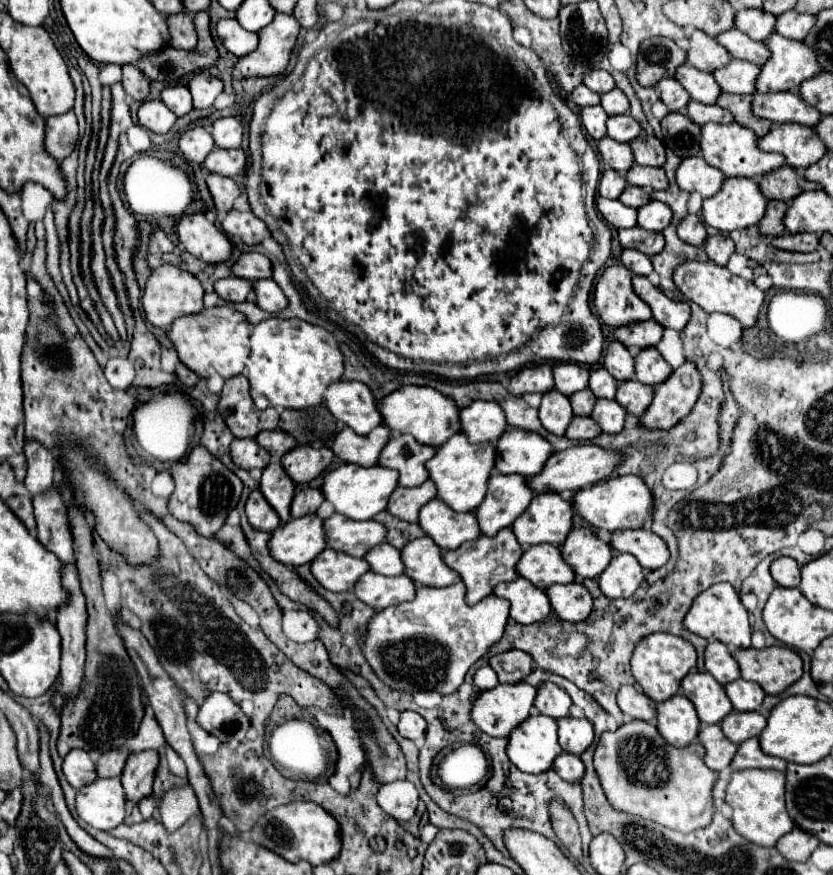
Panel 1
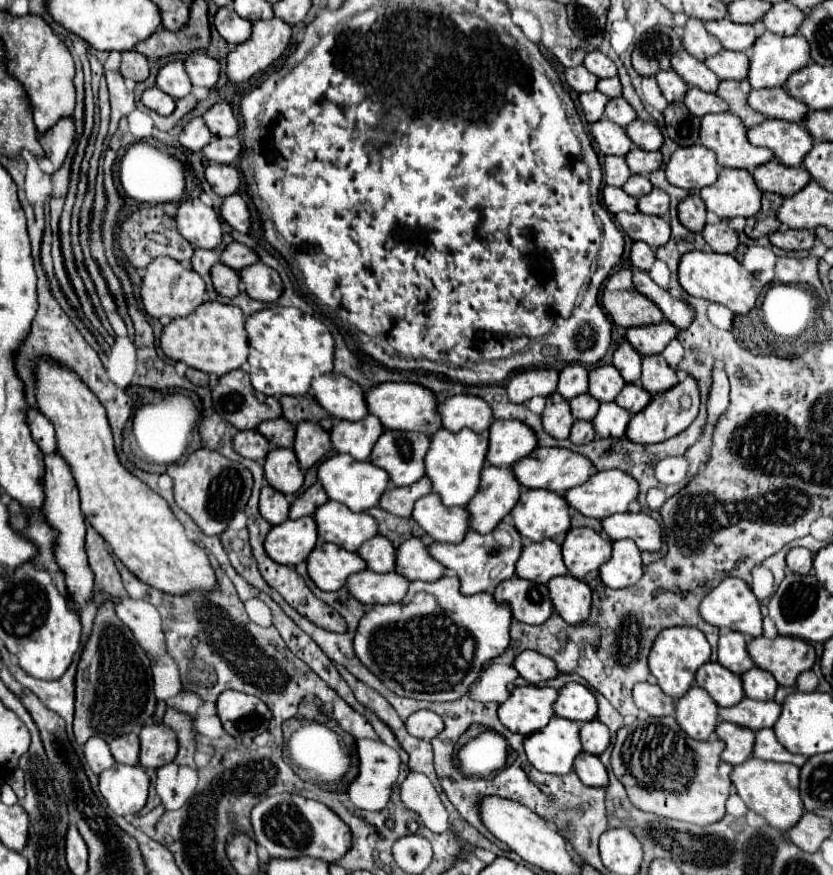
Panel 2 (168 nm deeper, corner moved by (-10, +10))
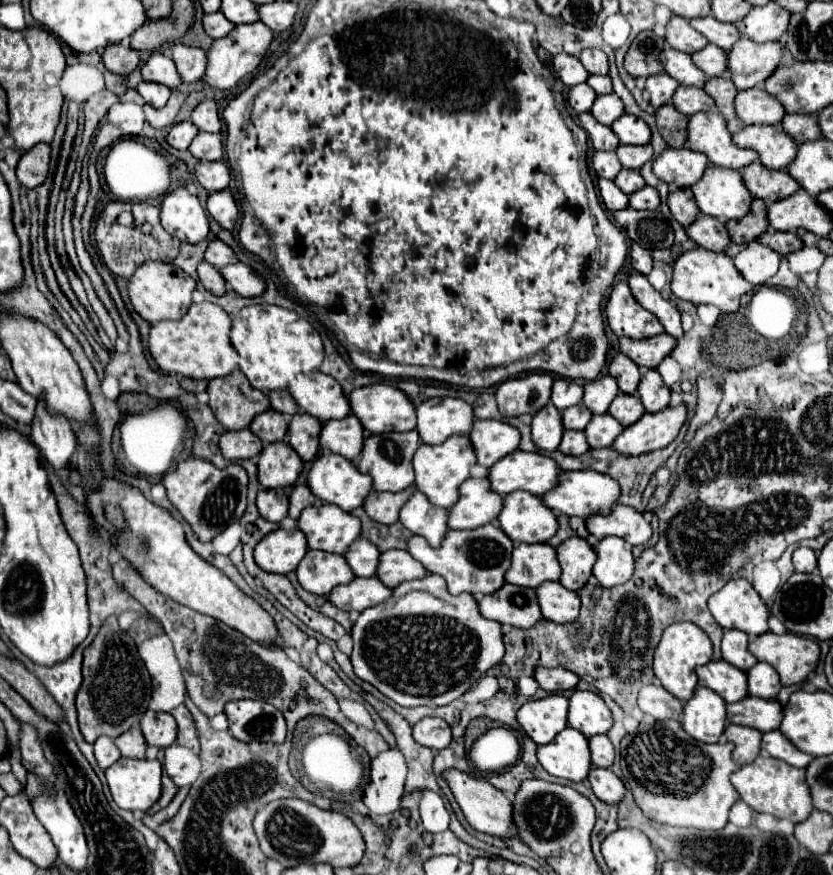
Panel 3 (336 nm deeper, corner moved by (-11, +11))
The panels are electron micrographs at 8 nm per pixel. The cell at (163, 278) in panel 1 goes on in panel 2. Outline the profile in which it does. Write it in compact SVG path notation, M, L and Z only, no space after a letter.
M158 257L154 259L146 273L144 273L144 283L142 283L142 305L150 317L182 317L190 315L192 311L198 309L198 305L204 303L204 293L206 293L206 283L202 277L194 271L184 267L182 263L174 261L172 257Z

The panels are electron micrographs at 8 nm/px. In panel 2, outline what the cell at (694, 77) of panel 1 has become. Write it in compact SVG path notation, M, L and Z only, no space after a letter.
M678 51L672 57L672 69L684 79L688 81L690 87L698 87L702 91L716 91L720 85L720 79L716 77L716 73L712 73L710 69L706 69L706 65L702 61L698 61L696 57L692 57L686 51Z

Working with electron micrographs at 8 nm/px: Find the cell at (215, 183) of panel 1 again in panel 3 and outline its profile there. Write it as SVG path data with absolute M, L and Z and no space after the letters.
M223 160L219 162L199 162L195 166L195 176L199 180L199 184L207 190L207 192L219 192L225 190L231 182L231 174L229 168Z

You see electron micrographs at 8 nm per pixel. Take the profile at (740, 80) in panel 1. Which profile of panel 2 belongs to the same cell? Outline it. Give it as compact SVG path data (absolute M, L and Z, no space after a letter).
M722 51L706 59L706 67L712 69L720 79L748 79L750 57L740 51Z

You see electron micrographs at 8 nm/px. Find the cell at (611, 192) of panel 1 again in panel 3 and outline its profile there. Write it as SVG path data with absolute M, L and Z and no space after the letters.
M595 152L591 158L591 164L593 164L595 174L607 180L613 180L621 170L621 162L615 156L615 152Z

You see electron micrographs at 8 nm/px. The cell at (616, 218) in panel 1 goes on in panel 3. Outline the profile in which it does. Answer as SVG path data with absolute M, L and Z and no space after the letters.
M599 178L599 194L601 194L601 198L603 198L603 204L611 210L611 212L615 212L615 210L623 210L623 208L627 208L629 204L627 204L627 196L615 186L615 182L613 180L605 180L605 178Z

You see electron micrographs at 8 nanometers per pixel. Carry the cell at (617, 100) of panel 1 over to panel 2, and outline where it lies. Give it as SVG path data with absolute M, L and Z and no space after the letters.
M614 77L614 79L600 79L598 81L598 91L602 91L610 99L622 97L622 83L620 83L618 77Z

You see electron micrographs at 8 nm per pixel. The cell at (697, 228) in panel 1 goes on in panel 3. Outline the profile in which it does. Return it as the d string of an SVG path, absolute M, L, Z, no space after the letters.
M677 188L673 192L669 192L667 198L667 206L673 214L673 218L681 224L681 226L689 226L691 222L695 222L699 208L693 200L693 192L689 188Z

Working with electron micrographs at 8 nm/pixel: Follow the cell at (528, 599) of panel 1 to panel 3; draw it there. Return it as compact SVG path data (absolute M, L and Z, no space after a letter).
M503 584L497 592L481 596L479 612L487 620L515 628L531 628L537 620L541 620L535 590L519 588L513 584Z

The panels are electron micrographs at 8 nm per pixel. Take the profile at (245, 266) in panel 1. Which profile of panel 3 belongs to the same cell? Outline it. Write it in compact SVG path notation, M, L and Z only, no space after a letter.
M211 240L207 250L205 250L205 262L209 262L211 266L215 266L217 270L225 268L227 264L235 264L237 262L237 256L233 254L233 250L221 242L221 240Z

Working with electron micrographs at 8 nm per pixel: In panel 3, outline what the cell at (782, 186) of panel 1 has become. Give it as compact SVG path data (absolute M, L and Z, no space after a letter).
M759 162L745 166L741 172L741 178L753 198L761 198L769 204L775 200L783 200L799 190L799 184L791 180L791 176L787 176L785 170L769 172Z

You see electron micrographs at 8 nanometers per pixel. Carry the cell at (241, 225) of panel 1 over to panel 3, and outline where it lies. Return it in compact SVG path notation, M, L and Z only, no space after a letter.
M219 190L213 192L207 198L207 212L209 216L225 230L233 230L237 218L239 218L239 210L237 204L233 200L233 194L229 190Z

